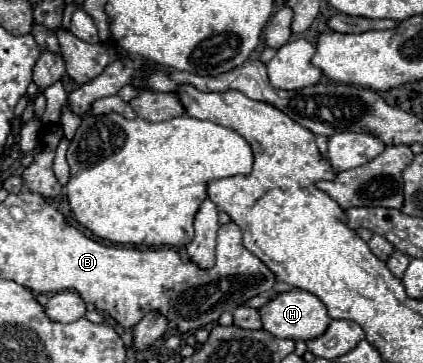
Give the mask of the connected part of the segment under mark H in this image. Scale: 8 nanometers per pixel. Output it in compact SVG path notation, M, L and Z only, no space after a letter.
M291 289L291 291L283 291L275 295L269 303L265 303L259 309L259 315L261 315L261 323L265 331L269 331L275 337L293 339L293 341L309 341L313 337L319 337L331 321L325 305L313 293L307 293L301 289Z

